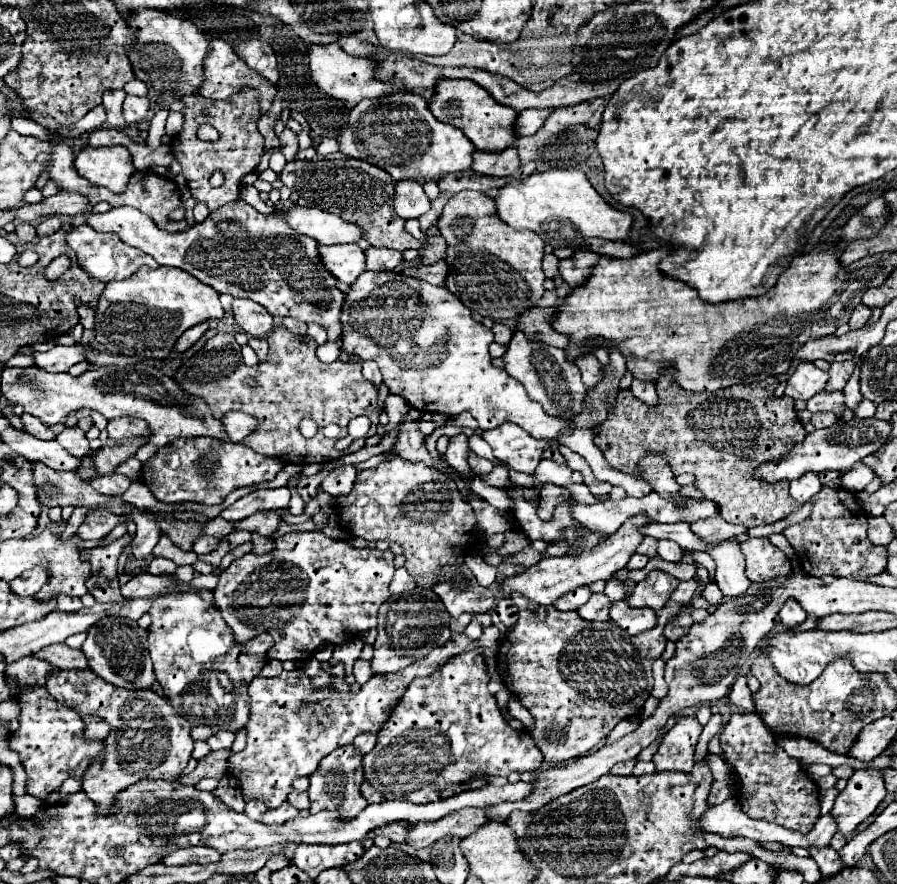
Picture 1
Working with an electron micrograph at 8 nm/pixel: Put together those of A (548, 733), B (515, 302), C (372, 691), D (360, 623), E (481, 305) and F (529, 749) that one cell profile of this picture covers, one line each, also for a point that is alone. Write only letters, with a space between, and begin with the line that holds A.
A
B E
C
D
F

